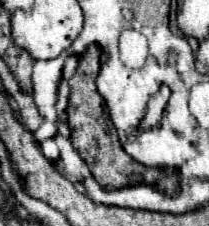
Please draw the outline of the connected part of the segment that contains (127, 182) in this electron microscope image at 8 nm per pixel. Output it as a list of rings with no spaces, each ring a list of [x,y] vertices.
[[[93,43],[79,57],[79,67],[75,75],[69,79],[71,93],[69,93],[69,105],[67,105],[67,115],[69,115],[67,123],[71,129],[71,143],[79,151],[79,155],[85,157],[83,161],[89,165],[93,177],[97,179],[101,187],[123,189],[123,187],[133,187],[133,185],[155,185],[161,171],[155,167],[145,167],[137,163],[123,151],[123,147],[115,147],[109,133],[97,123],[97,119],[105,111],[105,101],[97,93],[97,87],[95,87],[95,77],[99,73],[99,67],[101,67],[101,47]]]

